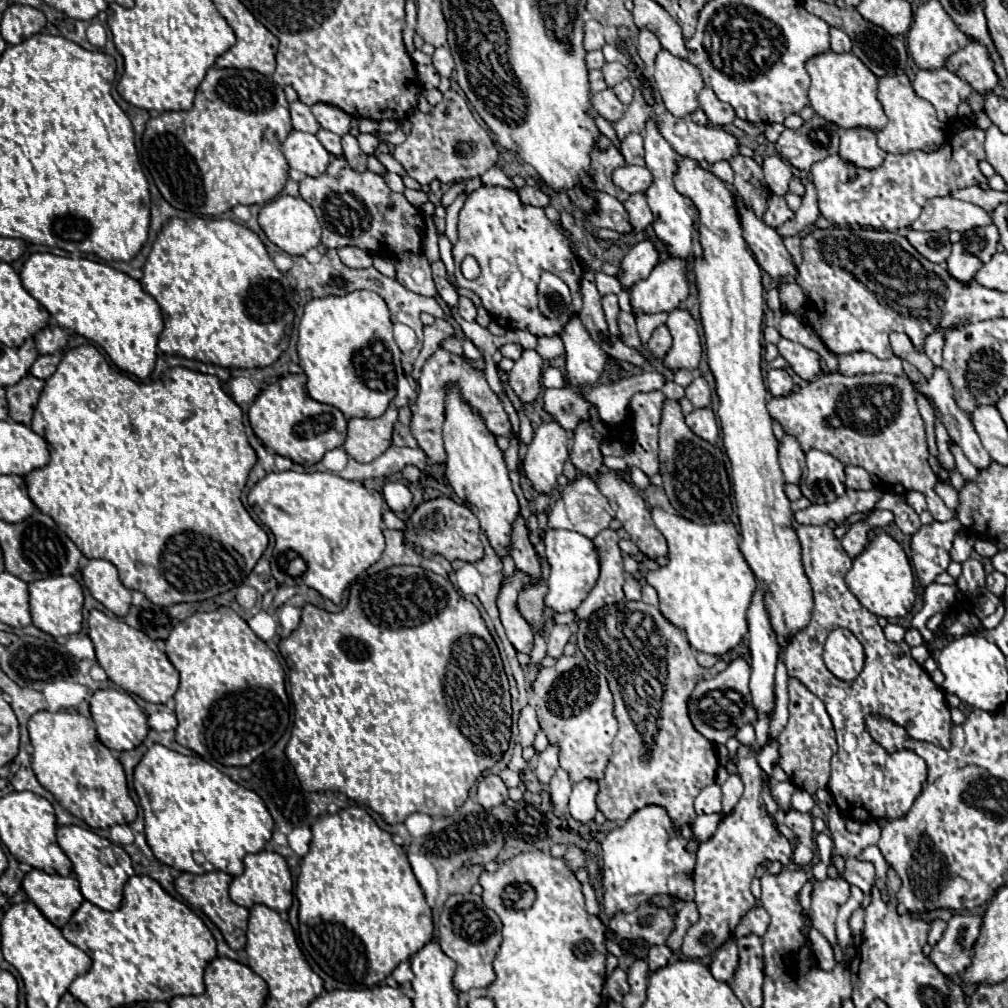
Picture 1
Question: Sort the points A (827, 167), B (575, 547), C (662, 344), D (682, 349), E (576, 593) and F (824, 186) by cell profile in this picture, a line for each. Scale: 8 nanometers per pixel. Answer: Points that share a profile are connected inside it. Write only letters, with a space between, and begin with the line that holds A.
A F
B E
C
D

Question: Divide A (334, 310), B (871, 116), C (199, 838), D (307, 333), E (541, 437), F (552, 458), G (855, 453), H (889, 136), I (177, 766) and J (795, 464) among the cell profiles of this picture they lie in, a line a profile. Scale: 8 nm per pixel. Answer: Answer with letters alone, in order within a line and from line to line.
A D
B
C I
E F
G
H
J

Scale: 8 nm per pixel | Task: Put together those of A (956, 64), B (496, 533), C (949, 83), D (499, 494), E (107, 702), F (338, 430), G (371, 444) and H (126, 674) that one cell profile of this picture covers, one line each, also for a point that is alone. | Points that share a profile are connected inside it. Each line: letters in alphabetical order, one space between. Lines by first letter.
A
B D
C
E
F
G
H

